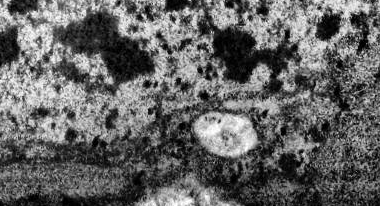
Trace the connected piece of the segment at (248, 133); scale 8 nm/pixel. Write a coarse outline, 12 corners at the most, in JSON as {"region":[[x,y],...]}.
{"region":[[206,110],[194,140],[218,158],[238,160],[262,146],[244,112]]}

